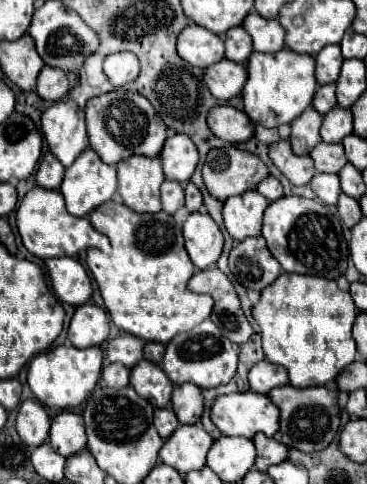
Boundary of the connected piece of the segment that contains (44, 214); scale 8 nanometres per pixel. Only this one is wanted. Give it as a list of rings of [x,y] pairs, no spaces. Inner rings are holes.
[[[35,185],[21,201],[17,209],[17,229],[23,239],[23,245],[29,253],[49,259],[49,257],[77,257],[79,251],[85,251],[89,247],[109,251],[109,239],[95,231],[87,217],[73,217],[65,209],[65,201],[61,191],[47,191],[39,185]]]

